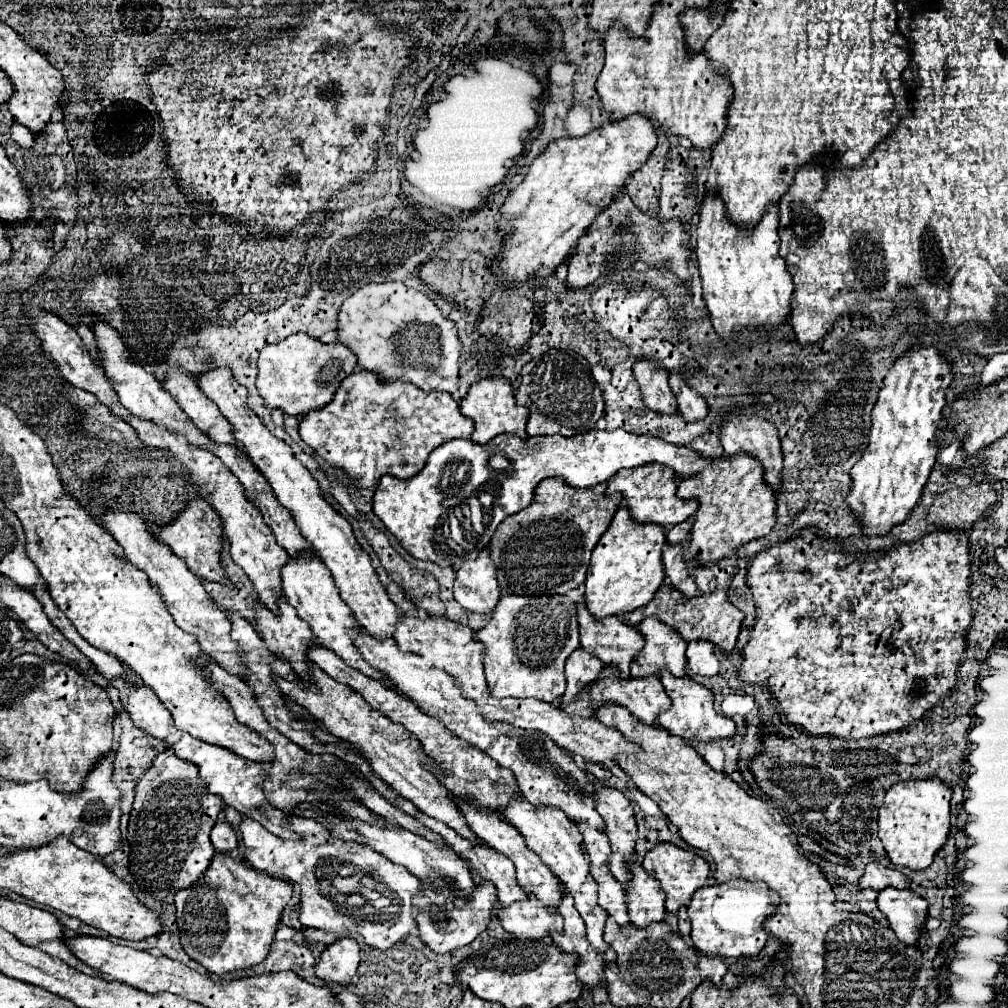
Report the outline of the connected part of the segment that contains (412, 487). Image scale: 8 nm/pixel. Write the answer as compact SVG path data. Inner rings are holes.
M592 429L572 437L560 437L560 435L542 437L540 435L540 437L518 439L516 435L508 435L508 437L496 437L486 445L476 445L470 439L452 439L444 443L442 447L436 447L430 453L426 467L412 479L402 481L392 475L384 475L376 487L372 511L414 559L432 561L440 567L446 567L446 565L452 567L456 563L460 565L464 559L476 559L476 555L482 549L486 549L486 545L490 543L496 527L508 515L518 513L530 505L532 493L542 479L562 477L564 483L570 487L592 487L598 483L606 483L614 473L618 473L624 467L636 467L646 463L668 465L674 469L678 479L686 479L692 475L700 475L700 471L704 471L712 463L712 459L702 457L698 451L694 451L688 445L680 447L680 445L656 439L652 435L626 433L624 429L614 429L614 431ZM496 455L508 459L508 463L494 469L490 463Z

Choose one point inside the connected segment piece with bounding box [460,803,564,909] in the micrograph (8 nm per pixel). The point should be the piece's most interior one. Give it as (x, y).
(534, 876)

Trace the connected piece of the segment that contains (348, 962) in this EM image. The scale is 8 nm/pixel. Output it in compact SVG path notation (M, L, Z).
M342 937L334 945L326 947L316 963L316 977L338 985L350 985L360 963L360 949L356 939Z

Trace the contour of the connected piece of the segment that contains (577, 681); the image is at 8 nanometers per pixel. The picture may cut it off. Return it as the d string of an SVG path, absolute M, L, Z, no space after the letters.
M576 649L568 659L566 659L566 679L568 687L566 693L562 695L562 705L568 705L570 701L576 699L576 695L584 689L596 683L596 677L604 669L604 663L592 655L588 655L584 649Z

